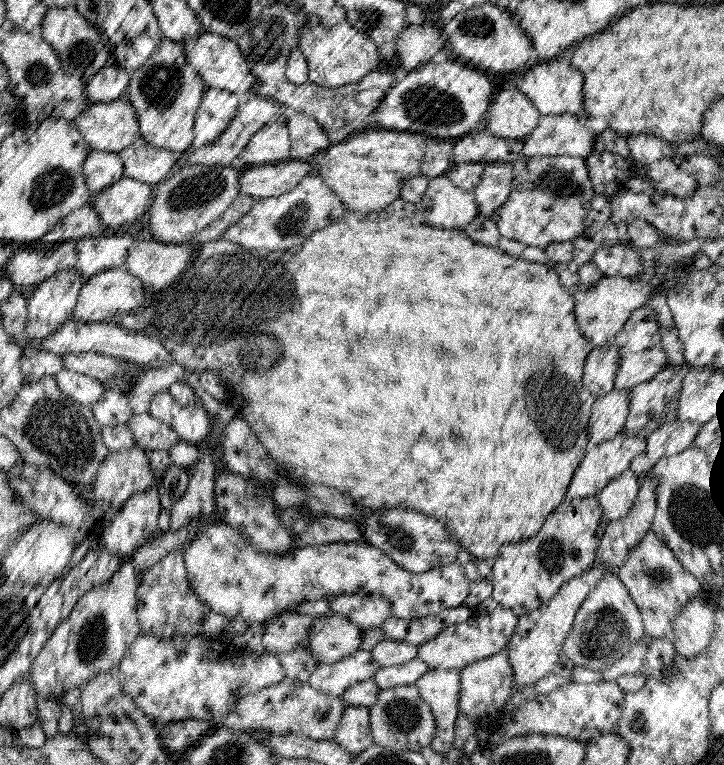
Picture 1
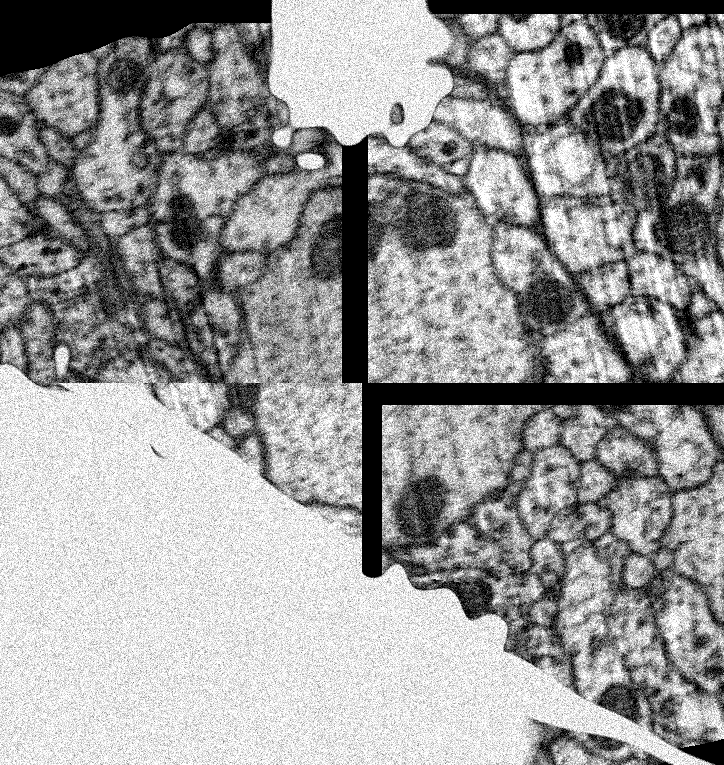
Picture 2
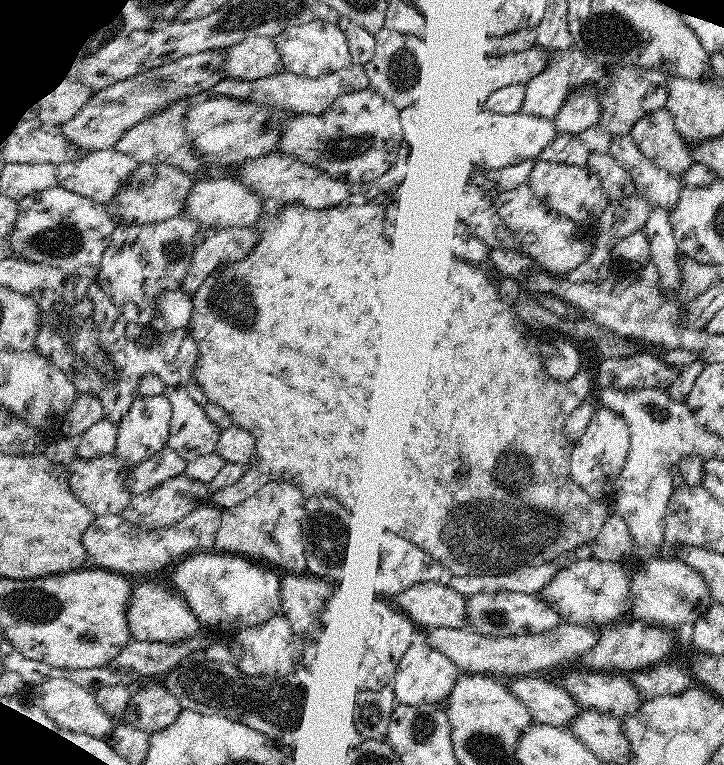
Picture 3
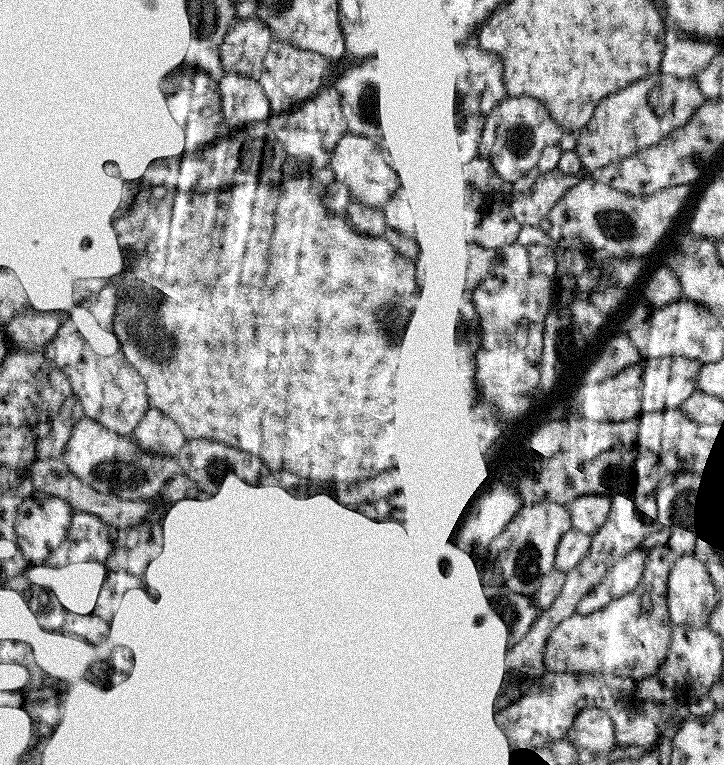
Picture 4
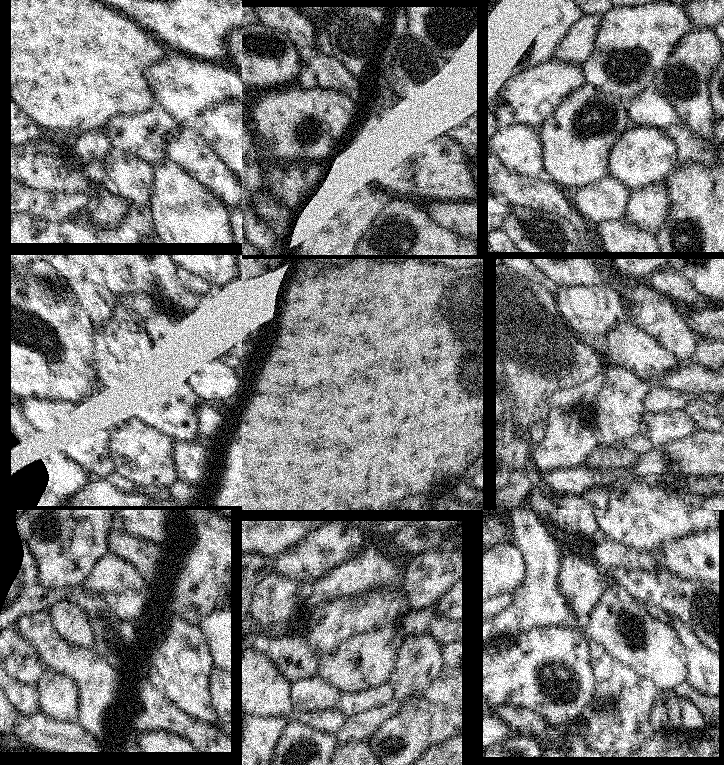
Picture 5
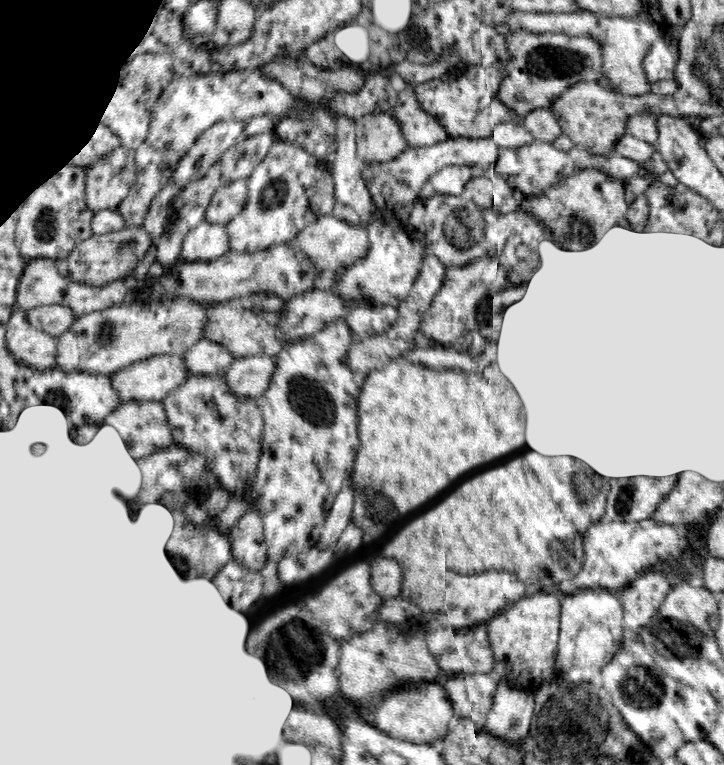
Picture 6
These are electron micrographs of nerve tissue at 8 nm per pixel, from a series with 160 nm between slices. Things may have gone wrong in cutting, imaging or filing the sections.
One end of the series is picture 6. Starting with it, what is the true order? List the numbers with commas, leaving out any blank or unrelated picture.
6, 4, 2, 3, 5, 1

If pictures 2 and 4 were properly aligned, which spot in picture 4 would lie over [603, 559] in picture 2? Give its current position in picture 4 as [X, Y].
[560, 195]

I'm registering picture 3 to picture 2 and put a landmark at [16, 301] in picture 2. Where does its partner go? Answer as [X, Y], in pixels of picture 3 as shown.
[712, 240]

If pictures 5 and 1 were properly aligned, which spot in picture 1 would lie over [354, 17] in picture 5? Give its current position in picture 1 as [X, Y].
[369, 0]

